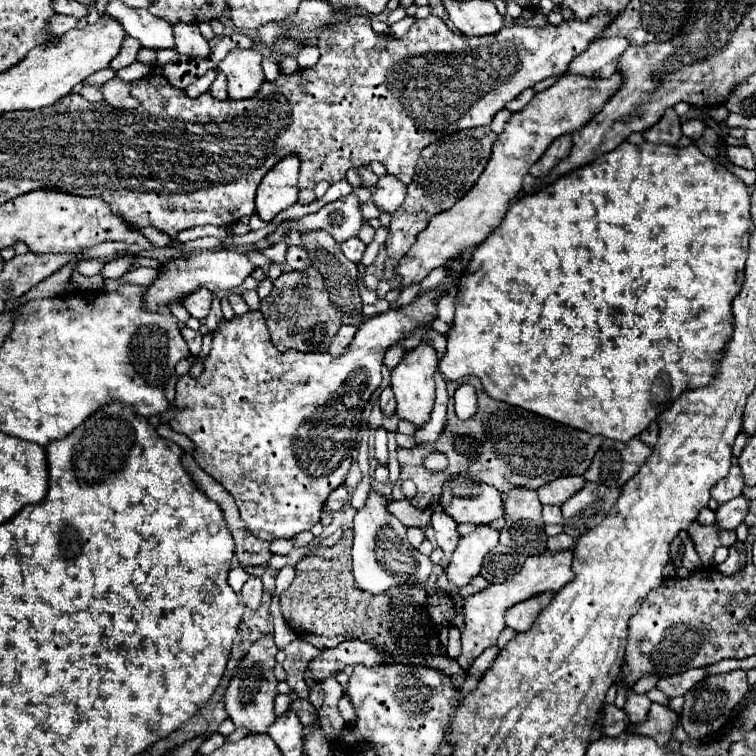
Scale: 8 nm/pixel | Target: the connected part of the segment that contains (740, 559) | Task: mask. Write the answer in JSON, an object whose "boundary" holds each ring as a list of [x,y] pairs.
{"boundary":[[[737,543],[737,545],[733,545],[733,547],[729,549],[729,557],[727,557],[727,561],[723,561],[721,565],[717,565],[717,569],[723,571],[725,575],[733,575],[733,573],[737,573],[743,565],[745,565],[743,545]]]}

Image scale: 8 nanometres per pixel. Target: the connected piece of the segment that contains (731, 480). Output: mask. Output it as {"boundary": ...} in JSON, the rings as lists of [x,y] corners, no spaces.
{"boundary":[[[733,465],[729,475],[711,487],[711,497],[721,505],[721,503],[737,497],[743,491],[743,487],[745,487],[743,473],[741,473],[739,465]]]}

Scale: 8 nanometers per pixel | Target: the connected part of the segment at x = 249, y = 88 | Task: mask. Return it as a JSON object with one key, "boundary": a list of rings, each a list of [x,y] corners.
{"boundary":[[[233,49],[217,65],[229,81],[229,99],[241,101],[255,97],[259,87],[265,83],[265,73],[261,69],[261,53],[257,49]]]}

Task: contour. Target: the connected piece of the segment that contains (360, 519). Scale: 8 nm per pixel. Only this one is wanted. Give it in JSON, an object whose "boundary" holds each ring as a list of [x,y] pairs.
{"boundary":[[[369,493],[363,509],[357,511],[353,523],[353,577],[359,589],[377,595],[397,585],[421,585],[433,573],[433,561],[417,551],[405,537],[403,523],[385,511],[387,497]]]}

